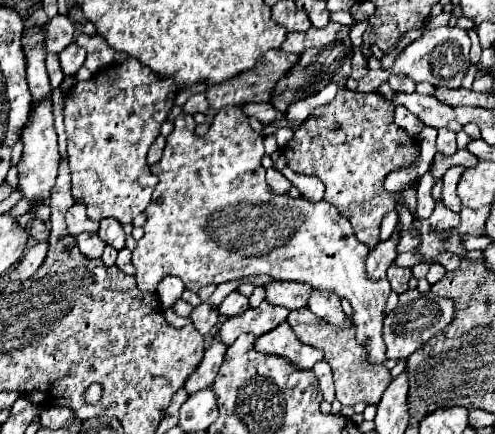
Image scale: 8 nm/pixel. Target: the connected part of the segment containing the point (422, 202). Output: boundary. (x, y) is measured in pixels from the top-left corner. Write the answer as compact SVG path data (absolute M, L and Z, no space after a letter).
M425 173L425 175L421 177L421 181L419 181L419 187L417 187L417 213L415 213L419 225L421 225L423 219L427 219L427 217L431 215L431 211L433 211L433 207L435 207L433 197L431 197L433 185L435 185L435 179L433 179L429 173Z

